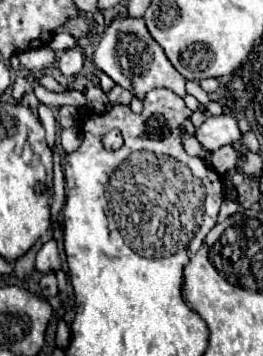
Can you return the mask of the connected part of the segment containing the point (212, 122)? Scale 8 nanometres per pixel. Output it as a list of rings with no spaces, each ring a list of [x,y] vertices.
[[[221,114],[217,118],[209,116],[199,128],[195,128],[195,138],[203,146],[203,150],[213,152],[225,144],[235,144],[241,134],[237,128],[237,120],[233,116]]]

